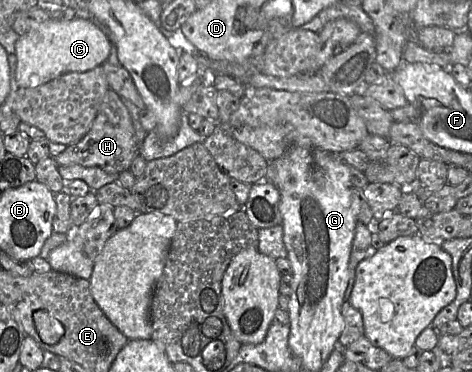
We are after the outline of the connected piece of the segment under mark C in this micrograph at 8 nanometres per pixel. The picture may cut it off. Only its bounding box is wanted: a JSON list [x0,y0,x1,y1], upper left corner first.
[16,18,110,88]

